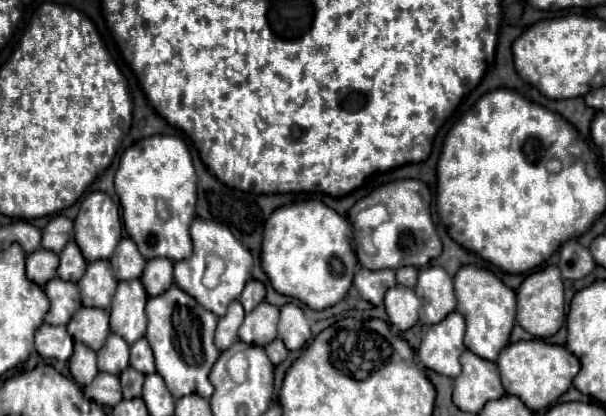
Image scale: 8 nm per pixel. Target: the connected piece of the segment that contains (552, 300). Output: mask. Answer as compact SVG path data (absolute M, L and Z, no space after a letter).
M547 265L525 277L517 289L517 323L535 337L551 337L565 321L563 279L557 265Z

